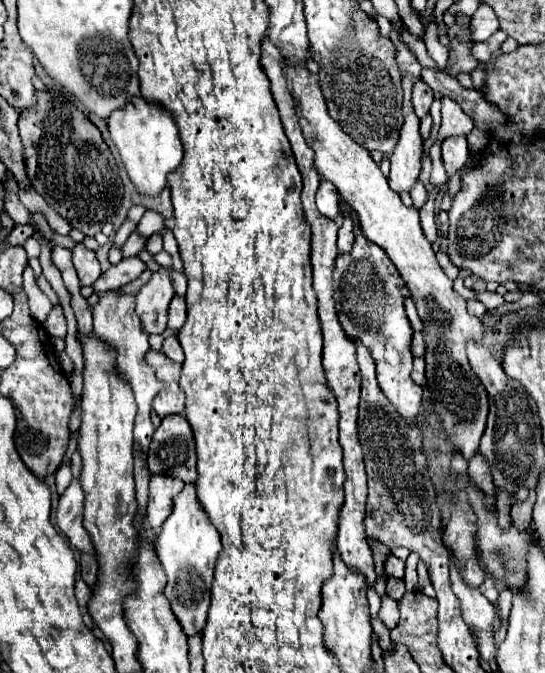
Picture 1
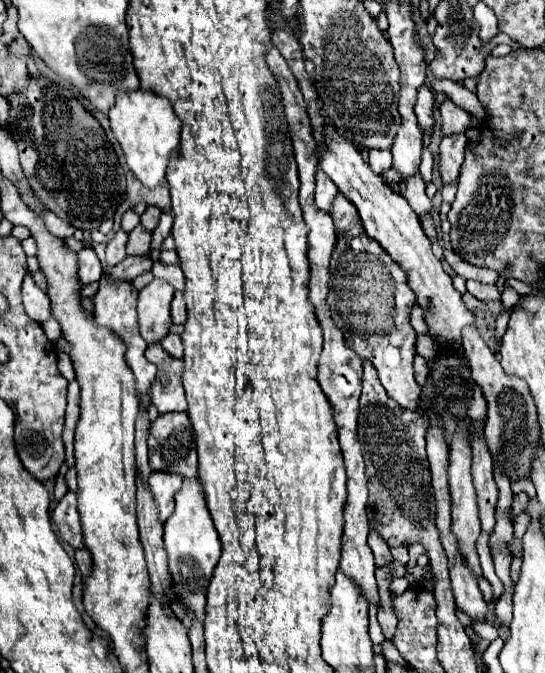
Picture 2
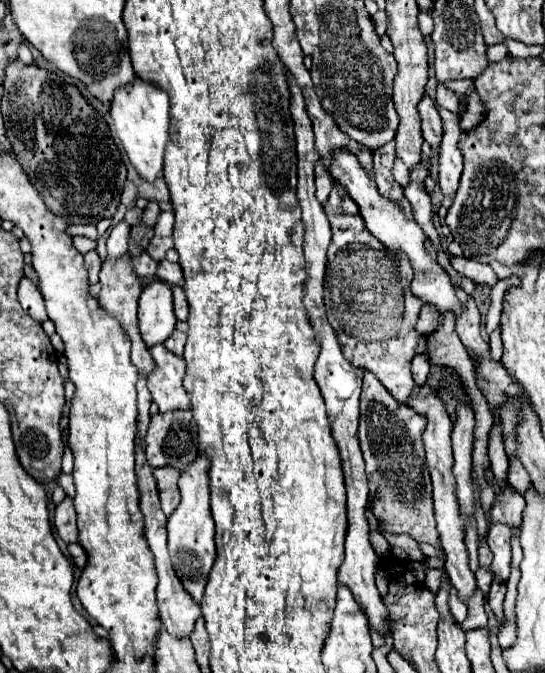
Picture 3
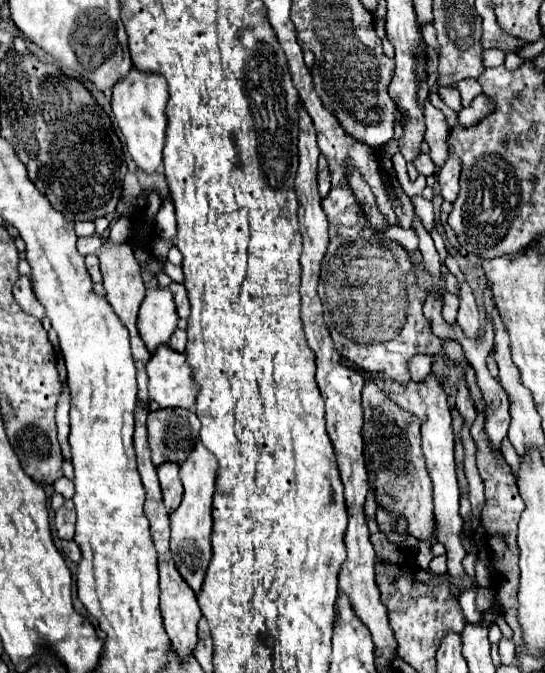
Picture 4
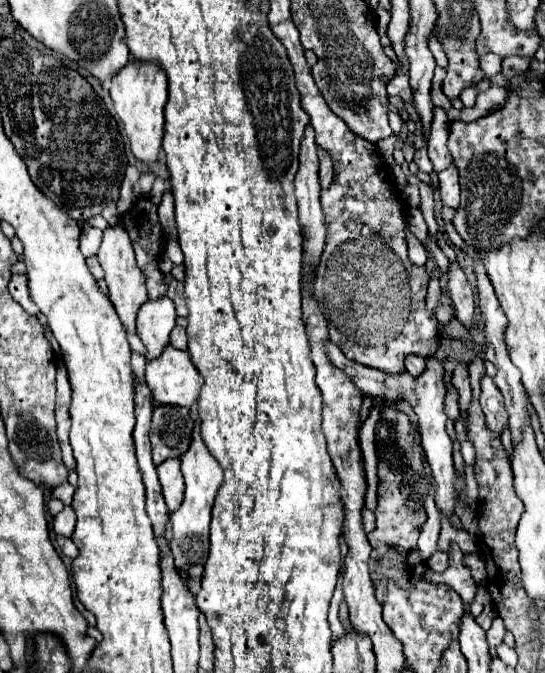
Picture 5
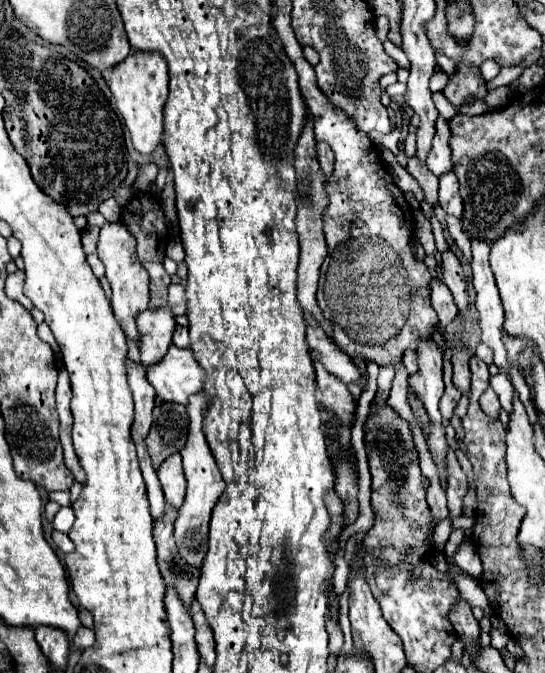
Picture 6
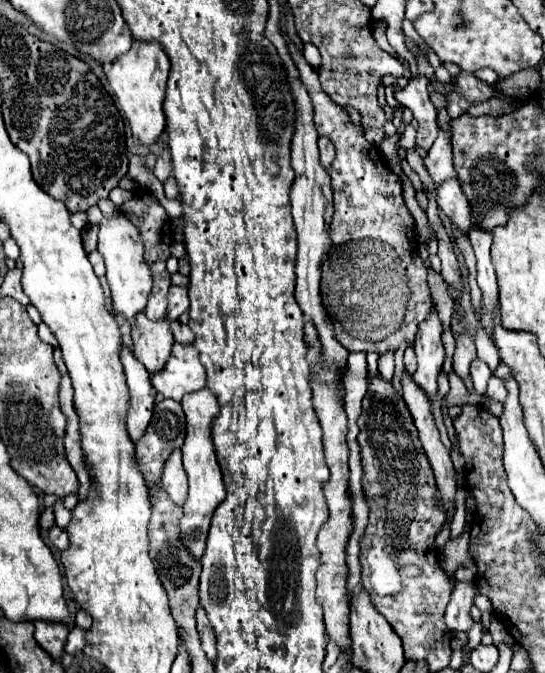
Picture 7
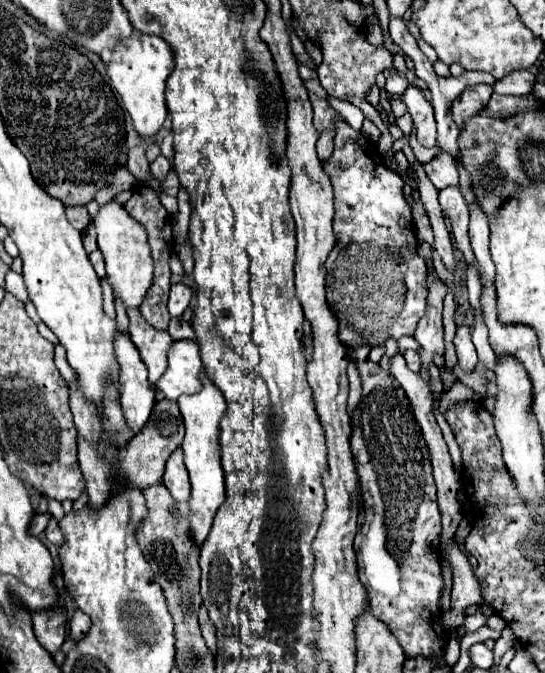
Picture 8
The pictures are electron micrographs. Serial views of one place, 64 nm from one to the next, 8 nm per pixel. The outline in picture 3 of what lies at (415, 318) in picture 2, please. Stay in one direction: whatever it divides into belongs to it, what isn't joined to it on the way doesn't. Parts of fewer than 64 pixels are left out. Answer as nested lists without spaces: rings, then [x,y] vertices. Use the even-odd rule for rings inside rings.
[[[424,304],[422,312],[420,312],[420,320],[418,320],[420,334],[432,334],[438,330],[438,326],[440,326],[440,316],[438,316],[436,308],[430,304]]]

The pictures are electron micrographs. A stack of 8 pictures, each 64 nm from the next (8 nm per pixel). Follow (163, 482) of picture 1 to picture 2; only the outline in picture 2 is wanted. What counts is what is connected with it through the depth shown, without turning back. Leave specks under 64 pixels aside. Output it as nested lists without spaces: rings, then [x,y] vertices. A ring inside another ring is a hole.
[[[152,472],[148,482],[160,510],[160,522],[166,522],[174,512],[174,494],[180,490],[182,476],[174,472]]]

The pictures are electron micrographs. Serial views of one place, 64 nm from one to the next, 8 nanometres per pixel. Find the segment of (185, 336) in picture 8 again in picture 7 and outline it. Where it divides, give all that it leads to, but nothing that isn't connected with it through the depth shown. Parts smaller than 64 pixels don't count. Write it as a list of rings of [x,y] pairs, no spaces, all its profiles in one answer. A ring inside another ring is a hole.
[[[172,320],[170,322],[170,330],[174,334],[174,340],[180,342],[180,344],[186,344],[186,342],[194,340],[194,332],[188,328],[188,324],[180,324],[178,320]]]

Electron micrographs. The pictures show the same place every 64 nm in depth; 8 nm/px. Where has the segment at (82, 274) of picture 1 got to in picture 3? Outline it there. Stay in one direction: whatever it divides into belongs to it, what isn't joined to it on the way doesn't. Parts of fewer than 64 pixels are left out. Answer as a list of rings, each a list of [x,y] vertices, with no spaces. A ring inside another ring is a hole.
[[[88,252],[84,256],[86,260],[86,270],[88,270],[88,282],[96,284],[98,282],[98,272],[100,272],[100,258],[96,252]]]

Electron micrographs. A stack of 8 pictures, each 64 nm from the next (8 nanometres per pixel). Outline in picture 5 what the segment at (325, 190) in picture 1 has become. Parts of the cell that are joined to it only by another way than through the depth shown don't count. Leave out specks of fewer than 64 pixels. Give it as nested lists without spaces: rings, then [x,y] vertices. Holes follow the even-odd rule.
[[[318,146],[318,158],[320,158],[320,186],[322,188],[328,188],[330,182],[332,182],[332,176],[334,176],[334,170],[332,170],[332,158],[330,154]]]

